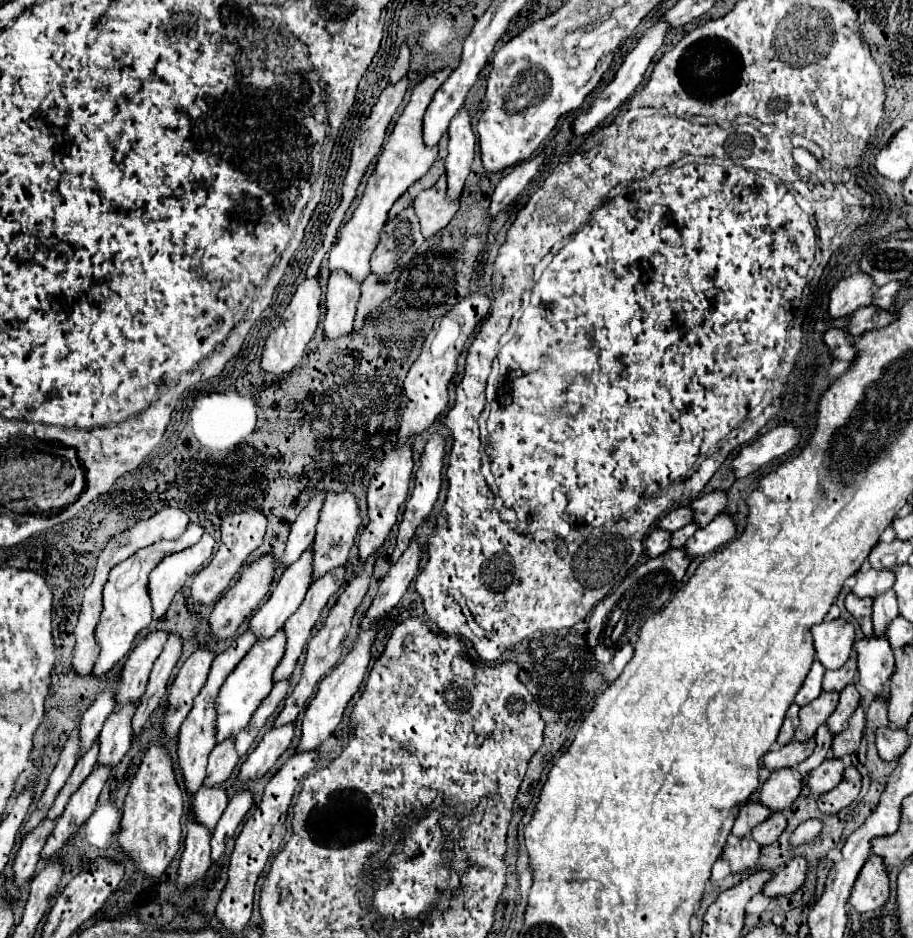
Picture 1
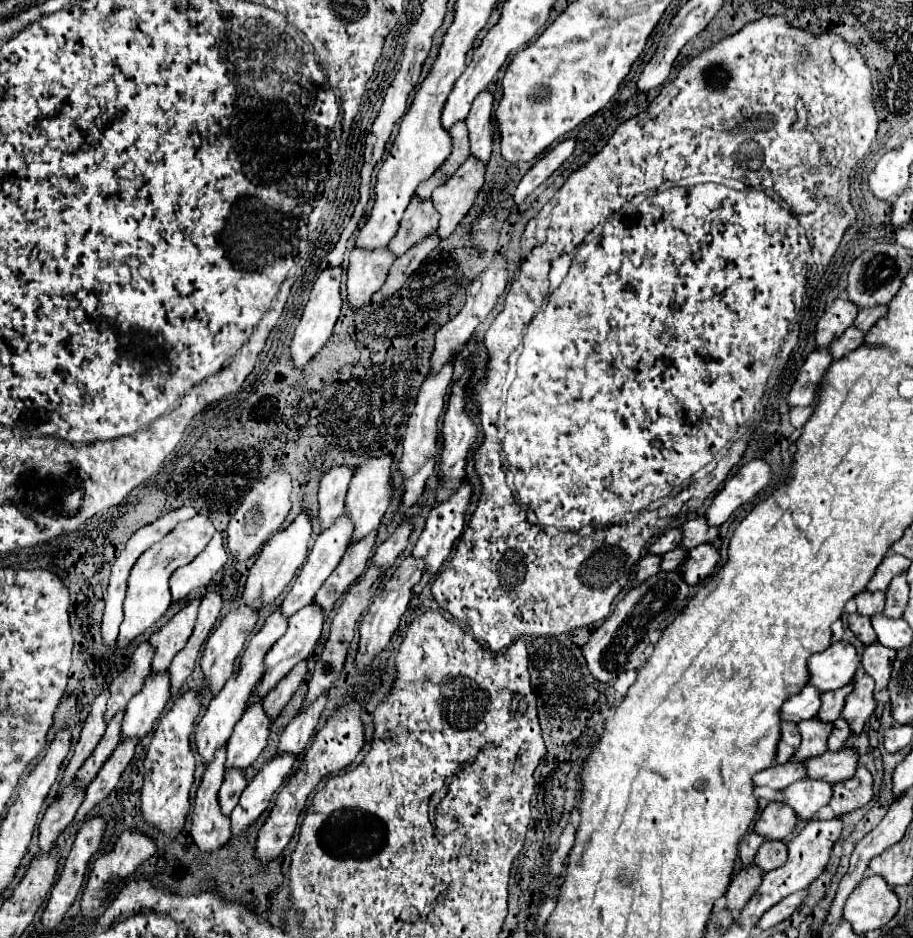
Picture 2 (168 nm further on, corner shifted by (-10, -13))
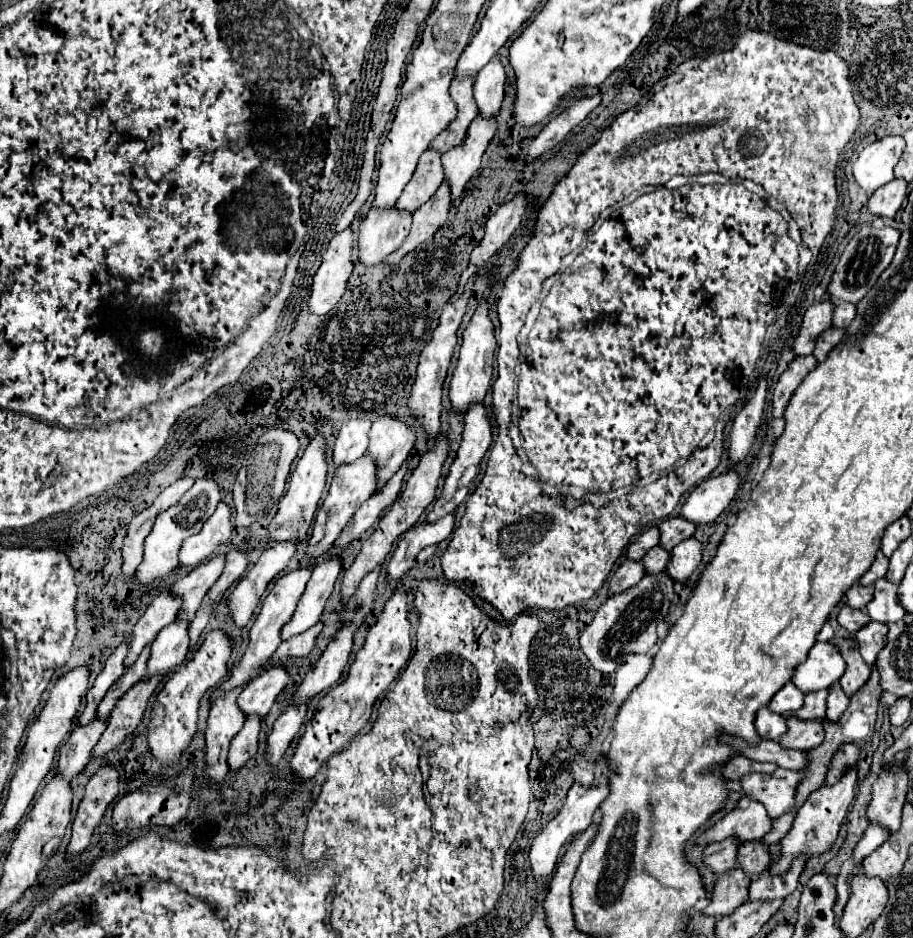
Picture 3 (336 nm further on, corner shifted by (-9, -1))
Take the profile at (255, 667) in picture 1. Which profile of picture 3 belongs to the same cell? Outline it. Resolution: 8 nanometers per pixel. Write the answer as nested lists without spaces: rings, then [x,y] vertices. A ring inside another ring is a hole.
[[[327,559],[323,563],[319,563],[305,587],[305,593],[301,595],[297,609],[291,617],[291,621],[281,629],[281,639],[287,641],[299,633],[305,633],[309,627],[313,627],[319,619],[321,613],[325,609],[325,601],[329,599],[333,585],[339,577],[341,571],[341,561],[335,559]]]

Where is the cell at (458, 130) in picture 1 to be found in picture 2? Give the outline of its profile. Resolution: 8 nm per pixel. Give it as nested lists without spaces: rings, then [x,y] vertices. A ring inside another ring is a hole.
[[[486,89],[474,99],[474,105],[466,117],[470,131],[470,151],[476,159],[488,161],[494,139],[494,95]]]

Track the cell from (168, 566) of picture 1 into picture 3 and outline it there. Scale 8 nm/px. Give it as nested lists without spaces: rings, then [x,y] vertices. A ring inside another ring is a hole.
[[[219,503],[217,511],[203,525],[199,535],[193,535],[183,543],[179,553],[179,565],[193,569],[209,561],[215,555],[215,551],[231,537],[231,533],[231,509],[225,503]]]

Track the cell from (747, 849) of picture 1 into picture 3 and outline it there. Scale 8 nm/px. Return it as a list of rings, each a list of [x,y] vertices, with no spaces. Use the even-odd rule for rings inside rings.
[[[733,867],[725,871],[723,875],[719,875],[713,895],[711,895],[711,903],[703,909],[703,913],[713,915],[713,917],[731,915],[733,909],[737,909],[739,905],[747,901],[749,883],[751,879],[741,867]]]

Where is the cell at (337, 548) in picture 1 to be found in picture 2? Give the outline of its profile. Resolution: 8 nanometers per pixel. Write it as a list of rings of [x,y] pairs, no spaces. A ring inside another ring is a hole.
[[[380,455],[380,457],[370,457],[366,463],[362,463],[354,477],[352,477],[352,483],[350,483],[350,489],[348,489],[348,495],[346,495],[346,511],[348,515],[352,517],[354,521],[354,537],[352,537],[352,543],[362,539],[364,535],[368,535],[370,531],[378,529],[380,525],[380,519],[384,517],[388,505],[394,501],[394,491],[396,487],[392,485],[392,455]]]

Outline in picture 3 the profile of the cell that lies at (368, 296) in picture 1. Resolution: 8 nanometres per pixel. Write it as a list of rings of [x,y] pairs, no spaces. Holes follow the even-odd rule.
[[[443,183],[439,187],[439,191],[435,193],[435,197],[431,197],[431,201],[427,201],[413,213],[411,233],[407,235],[405,245],[399,251],[391,253],[391,257],[387,257],[385,263],[397,265],[409,251],[413,251],[417,245],[431,239],[445,225],[449,207],[451,207],[451,201],[449,201],[449,193],[447,193],[447,183]]]

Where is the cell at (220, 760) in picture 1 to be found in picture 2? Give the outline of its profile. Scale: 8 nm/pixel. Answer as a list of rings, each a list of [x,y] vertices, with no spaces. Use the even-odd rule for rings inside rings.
[[[262,701],[252,703],[228,739],[226,767],[246,769],[252,761],[256,761],[268,743],[270,723],[272,719],[264,713]]]

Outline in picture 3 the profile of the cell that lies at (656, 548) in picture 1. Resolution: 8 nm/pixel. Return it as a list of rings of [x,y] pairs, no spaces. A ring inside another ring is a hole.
[[[625,559],[621,563],[621,567],[609,579],[609,591],[611,593],[621,593],[621,591],[633,587],[635,583],[639,583],[643,575],[645,575],[645,565],[643,565],[641,559],[639,561]]]

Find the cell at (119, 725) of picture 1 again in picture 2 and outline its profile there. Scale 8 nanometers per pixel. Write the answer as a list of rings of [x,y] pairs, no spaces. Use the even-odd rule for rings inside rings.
[[[164,669],[164,673],[150,671],[150,675],[144,679],[144,689],[140,689],[140,693],[136,693],[136,697],[132,697],[132,701],[126,705],[122,735],[142,739],[164,711],[168,699],[170,699],[168,669]]]

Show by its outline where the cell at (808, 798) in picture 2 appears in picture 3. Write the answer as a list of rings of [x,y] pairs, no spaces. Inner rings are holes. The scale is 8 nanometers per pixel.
[[[777,769],[773,773],[753,773],[753,777],[741,779],[741,785],[747,795],[753,795],[761,801],[769,817],[781,817],[795,809],[795,793],[801,785],[805,773],[791,769]]]

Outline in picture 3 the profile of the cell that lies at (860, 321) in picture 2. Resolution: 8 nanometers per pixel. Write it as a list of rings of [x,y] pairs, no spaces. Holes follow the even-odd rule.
[[[837,303],[835,307],[835,317],[833,317],[833,327],[849,327],[851,321],[855,319],[857,309],[853,303]]]

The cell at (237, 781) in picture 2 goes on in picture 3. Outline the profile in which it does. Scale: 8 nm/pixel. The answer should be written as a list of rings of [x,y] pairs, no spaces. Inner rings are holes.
[[[249,717],[243,729],[233,737],[229,745],[229,755],[227,755],[231,773],[239,773],[239,769],[243,769],[245,763],[257,753],[259,729],[261,729],[261,721],[257,717]]]

